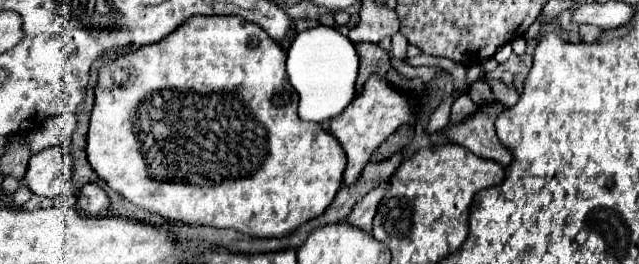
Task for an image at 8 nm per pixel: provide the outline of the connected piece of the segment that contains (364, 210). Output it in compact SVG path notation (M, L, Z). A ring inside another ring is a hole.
M389 182L379 184L375 190L371 190L355 208L353 212L347 216L349 222L353 222L355 226L371 232L371 224L373 224L373 216L377 214L377 204L381 202L381 198L385 196L385 192L389 190Z

